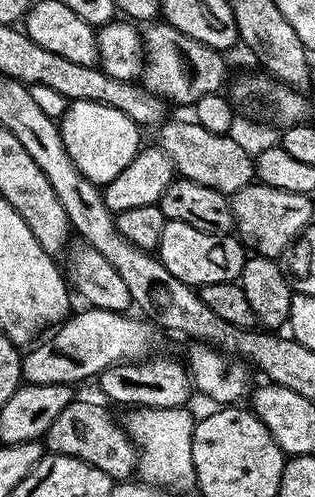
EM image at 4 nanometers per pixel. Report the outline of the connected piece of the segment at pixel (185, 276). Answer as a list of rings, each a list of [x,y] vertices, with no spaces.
[[[167,220],[160,234],[156,255],[168,274],[180,278],[180,282],[189,284],[195,290],[212,286],[212,282],[237,281],[248,259],[247,249],[237,235],[204,234],[204,230],[195,230],[193,226],[175,220]]]

